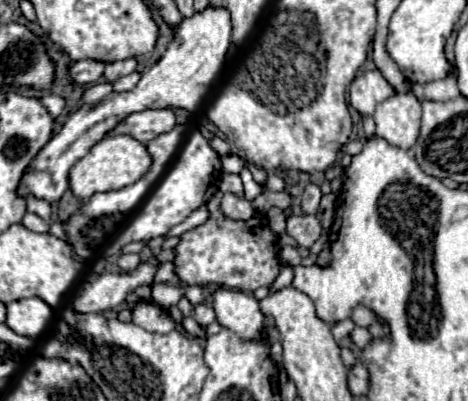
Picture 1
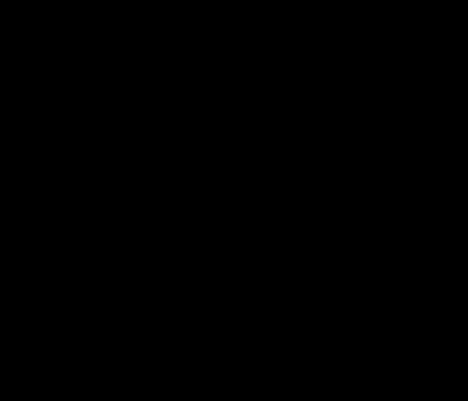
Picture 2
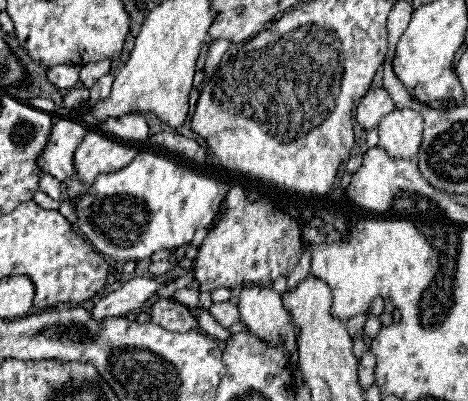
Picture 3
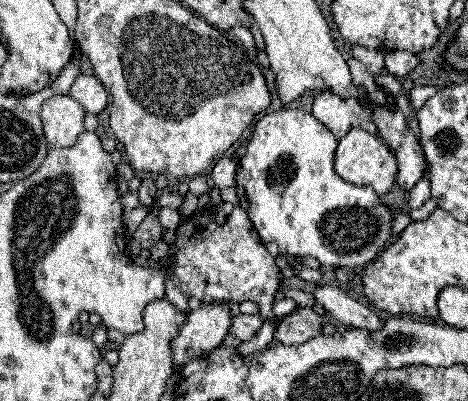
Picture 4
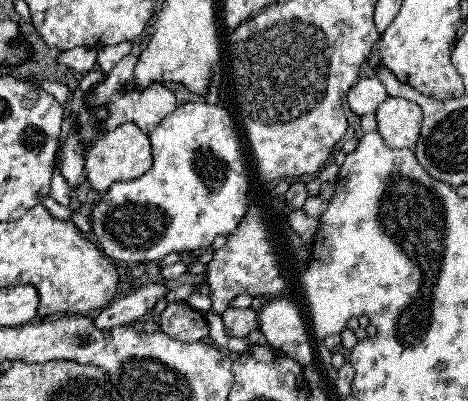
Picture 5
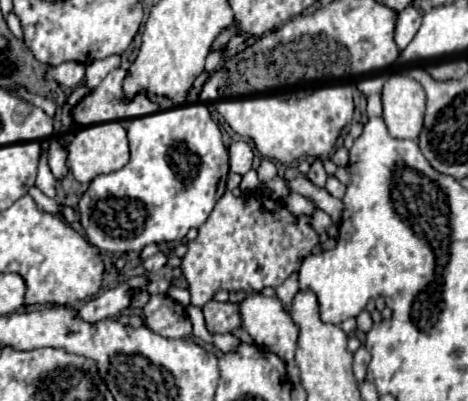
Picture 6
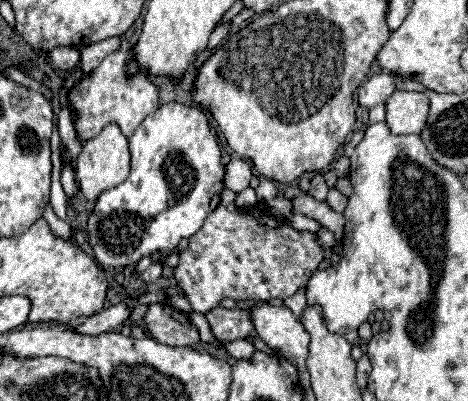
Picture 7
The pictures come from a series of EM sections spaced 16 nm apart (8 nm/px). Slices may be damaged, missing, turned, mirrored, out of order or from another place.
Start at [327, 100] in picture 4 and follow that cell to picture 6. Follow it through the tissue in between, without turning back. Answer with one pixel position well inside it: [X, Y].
[105, 111]

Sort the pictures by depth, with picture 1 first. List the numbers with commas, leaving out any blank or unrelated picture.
1, 3, 4, 5, 6, 7

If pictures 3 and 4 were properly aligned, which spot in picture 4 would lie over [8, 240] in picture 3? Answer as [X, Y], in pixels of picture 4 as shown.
[462, 250]

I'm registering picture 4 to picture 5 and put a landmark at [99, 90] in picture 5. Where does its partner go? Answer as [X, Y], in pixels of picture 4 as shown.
[383, 94]

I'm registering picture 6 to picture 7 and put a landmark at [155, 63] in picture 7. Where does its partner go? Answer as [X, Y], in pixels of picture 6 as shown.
[154, 81]

